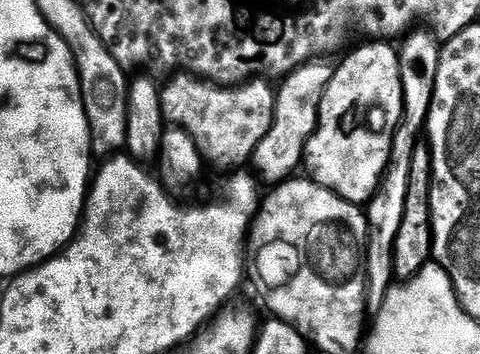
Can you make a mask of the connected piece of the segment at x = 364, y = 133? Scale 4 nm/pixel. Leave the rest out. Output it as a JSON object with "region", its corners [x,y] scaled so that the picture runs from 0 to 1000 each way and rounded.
{"region":[[[758,119],[750,130],[744,147],[727,144],[708,195],[702,189],[692,206],[692,226],[667,277],[658,364],[633,407],[629,463],[635,477],[642,472],[640,494],[671,528],[731,576],[758,582],[792,534],[800,489],[808,483],[817,407],[827,393],[833,328],[842,316],[842,280],[831,144],[808,119]]]}

